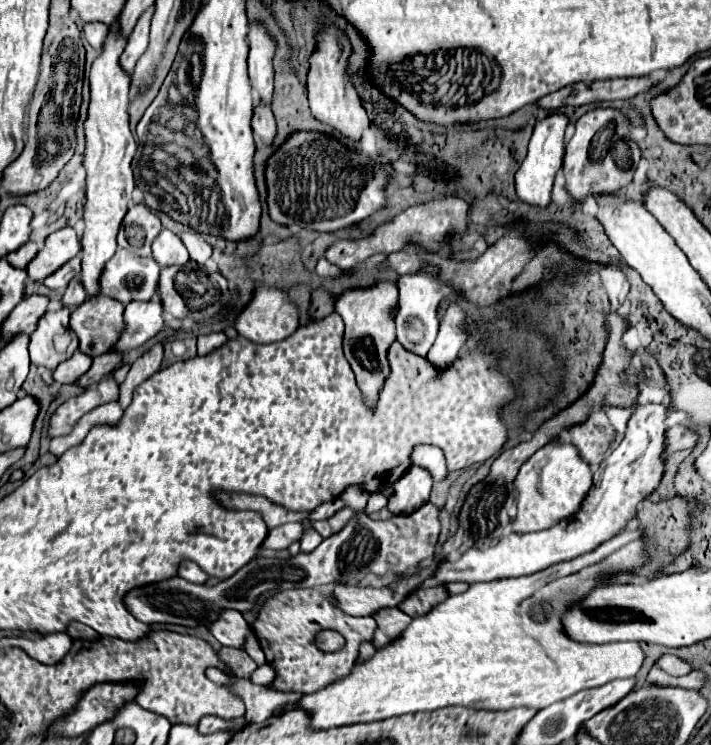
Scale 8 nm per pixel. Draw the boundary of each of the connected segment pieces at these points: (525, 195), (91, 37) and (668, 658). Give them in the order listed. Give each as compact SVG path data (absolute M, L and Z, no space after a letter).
M553 114L535 126L531 142L529 142L529 152L527 152L521 168L515 174L515 192L521 202L525 202L529 206L539 206L539 208L549 206L549 200L551 200L549 194L553 188L553 180L555 180L555 174L561 168L561 160L563 160L563 150L565 150L563 136L565 136L567 124L569 122L565 116Z
M87 22L87 24L83 24L83 34L85 34L87 42L89 42L95 50L101 50L107 32L109 32L109 26L103 24L103 22Z
M665 654L659 658L659 662L655 662L657 668L661 668L663 672L671 674L671 676L683 676L683 674L689 674L691 672L691 666L685 664L681 658L677 656L671 656L671 654Z

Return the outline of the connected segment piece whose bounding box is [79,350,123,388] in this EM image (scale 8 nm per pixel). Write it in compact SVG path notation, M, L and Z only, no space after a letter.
M109 350L103 356L95 356L91 368L79 378L79 386L85 386L87 388L91 384L97 384L101 378L113 374L113 370L121 364L121 358L123 356L117 350Z

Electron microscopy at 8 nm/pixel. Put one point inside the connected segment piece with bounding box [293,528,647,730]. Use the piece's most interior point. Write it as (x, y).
(474, 650)

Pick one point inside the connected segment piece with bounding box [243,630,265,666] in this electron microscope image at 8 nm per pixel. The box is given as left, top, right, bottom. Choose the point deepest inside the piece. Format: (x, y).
(252, 647)

